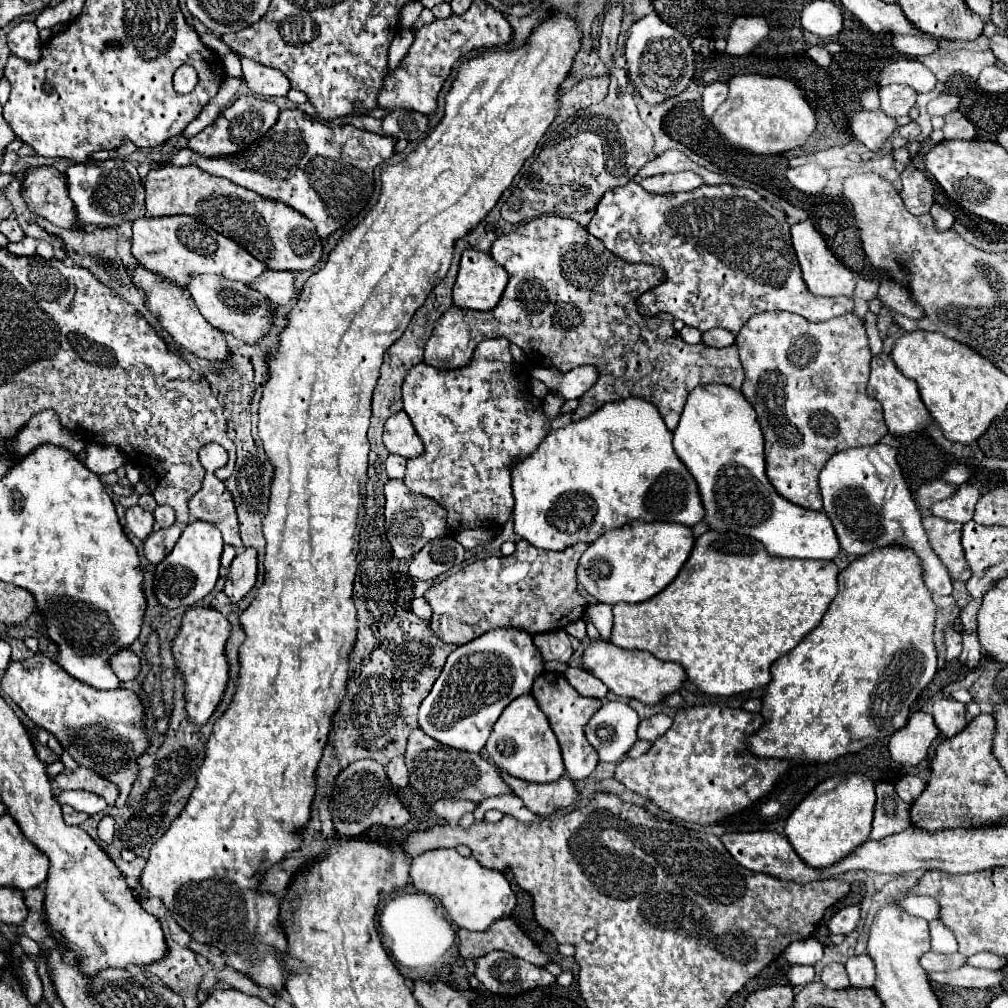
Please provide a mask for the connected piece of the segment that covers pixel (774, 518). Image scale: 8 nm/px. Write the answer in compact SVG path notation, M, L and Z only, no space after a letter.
M726 385L696 387L674 431L674 451L698 485L704 521L712 531L732 531L760 541L770 557L834 559L840 551L824 511L808 511L784 499L766 475L764 437L756 411L740 391Z

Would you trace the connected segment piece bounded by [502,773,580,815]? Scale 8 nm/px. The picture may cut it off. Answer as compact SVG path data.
M502 773L502 777L512 787L512 791L524 801L524 805L536 815L552 815L560 809L574 805L580 799L576 783L568 777L560 777L558 781L544 785L520 781L506 773Z

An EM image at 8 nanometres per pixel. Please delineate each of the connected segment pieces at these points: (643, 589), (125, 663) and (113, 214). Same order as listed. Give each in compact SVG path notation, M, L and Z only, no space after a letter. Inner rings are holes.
M628 523L620 531L612 529L604 533L596 543L588 545L586 553L580 557L578 565L578 583L596 599L596 603L606 603L614 607L616 603L642 603L664 591L678 575L682 565L686 563L694 545L694 537L690 527L678 523Z
M122 649L116 655L112 655L110 667L112 667L112 671L116 673L116 677L120 681L130 681L130 679L134 679L138 675L140 661L138 661L138 657L132 651Z
M128 159L110 161L86 161L70 165L66 171L70 199L74 203L78 221L94 227L118 227L126 221L140 217L140 209L146 201L146 191L136 167Z

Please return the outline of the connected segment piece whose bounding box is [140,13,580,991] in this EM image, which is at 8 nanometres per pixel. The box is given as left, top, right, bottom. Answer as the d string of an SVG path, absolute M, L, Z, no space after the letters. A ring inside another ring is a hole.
M558 13L558 15L550 17L548 21L544 21L530 35L530 39L526 41L524 47L520 47L516 51L484 53L478 59L470 59L470 61L462 63L460 65L460 71L458 71L458 77L452 83L450 93L446 95L446 113L444 113L444 119L418 145L418 149L412 151L406 157L404 163L398 163L398 165L392 165L392 167L384 167L382 169L382 193L380 193L378 203L374 205L374 209L364 217L364 221L358 227L354 227L350 233L346 233L340 239L340 243L332 249L326 265L316 275L312 275L306 281L306 285L304 285L304 289L300 293L298 303L294 305L294 309L288 315L288 327L280 335L280 351L274 357L268 359L270 379L264 385L264 395L260 399L260 409L258 409L258 417L260 417L258 431L260 431L260 437L262 437L262 443L264 443L264 451L266 451L266 455L270 457L270 461L276 467L276 473L274 473L274 479L272 479L272 493L270 493L268 515L262 521L262 529L264 529L264 537L266 537L266 559L264 559L266 579L264 579L262 587L258 589L256 599L240 615L240 625L246 631L246 641L240 647L240 679L238 679L238 691L236 691L236 695L232 699L230 709L216 721L214 731L212 731L212 737L206 743L204 763L196 771L198 787L196 787L196 791L192 791L192 795L190 795L184 811L174 819L174 823L164 833L164 837L158 839L152 845L148 863L146 863L146 867L142 871L142 879L140 879L142 891L146 895L150 895L150 897L160 897L164 901L164 905L170 909L172 917L178 921L178 925L184 931L188 931L192 939L196 939L200 943L210 943L210 945L220 947L220 951L226 953L226 965L230 965L230 967L238 969L240 973L248 975L260 987L268 987L268 989L274 989L274 991L284 989L284 975L280 971L282 967L278 965L276 953L286 951L286 939L284 939L284 933L282 933L282 929L278 925L278 907L280 907L280 901L274 895L270 895L270 893L264 893L264 895L262 893L256 893L256 887L258 887L258 881L260 881L262 873L270 865L282 861L288 851L298 849L302 845L302 841L294 835L294 831L298 827L306 825L306 821L310 819L310 803L312 803L312 797L314 797L314 791L316 791L316 787L314 787L314 771L316 771L316 765L318 765L318 761L322 757L322 749L324 749L326 739L328 739L328 731L330 731L330 725L332 725L332 715L338 709L340 699L344 697L344 687L346 687L346 677L348 677L348 673L346 673L348 671L346 657L348 657L348 653L350 653L350 649L354 645L352 641L356 641L356 609L354 609L354 603L352 603L352 585L354 585L354 575L356 575L356 567L358 567L358 561L356 561L358 533L360 533L360 527L364 523L364 517L366 517L366 511L364 511L364 505L362 505L362 489L360 489L360 485L362 485L362 481L368 479L366 467L368 467L368 451L370 451L370 445L368 445L368 439L366 439L366 431L368 431L368 425L370 425L372 391L374 391L376 379L380 375L380 365L382 365L384 351L392 345L392 341L396 341L398 337L402 337L402 333L406 331L406 327L408 327L412 315L416 313L416 309L426 301L428 293L436 287L436 283L440 283L442 277L448 273L456 239L462 237L462 235L466 235L470 229L474 229L488 215L488 211L496 205L496 201L500 199L500 195L510 187L514 175L520 171L520 167L524 165L524 161L534 153L538 141L542 139L542 135L546 133L546 129L550 127L550 123L556 117L556 111L558 111L556 91L562 85L562 81L566 79L566 73L568 73L568 69L572 65L572 59L574 59L574 55L576 55L578 49L580 49L580 31L578 31L576 23L570 17L566 17L564 13ZM278 387L284 389L284 397L274 395L274 389L278 389ZM332 395L334 395L334 409L328 409Z

